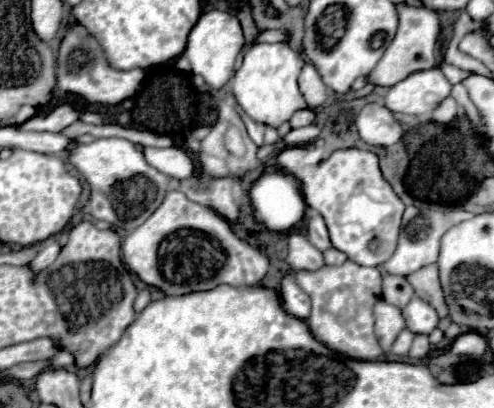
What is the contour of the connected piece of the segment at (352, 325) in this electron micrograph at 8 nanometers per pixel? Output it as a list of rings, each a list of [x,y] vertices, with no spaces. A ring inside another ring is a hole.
[[[345,261],[341,267],[325,265],[317,271],[295,271],[295,281],[311,297],[313,307],[307,325],[317,341],[351,359],[381,359],[383,351],[373,333],[373,305],[379,299],[377,289],[381,289],[381,271],[377,267],[363,267],[353,261]],[[361,279],[371,279],[371,283]]]

